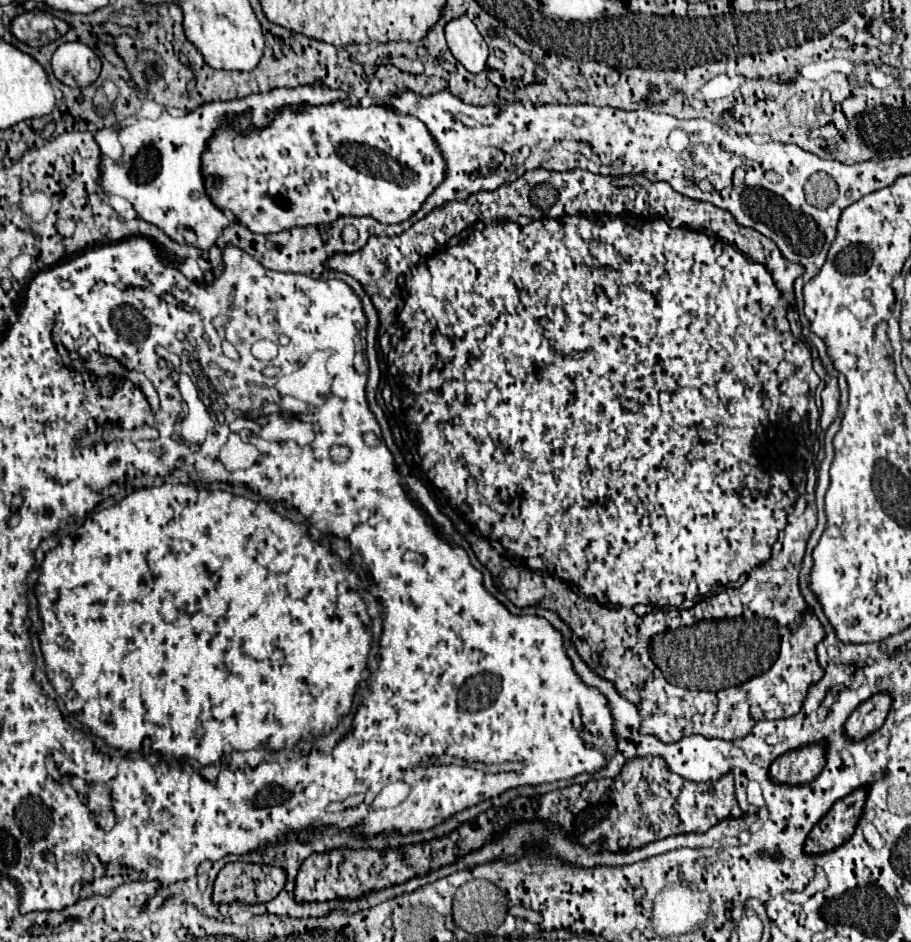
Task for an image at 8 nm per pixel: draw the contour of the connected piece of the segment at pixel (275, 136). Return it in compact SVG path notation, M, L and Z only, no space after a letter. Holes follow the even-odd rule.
M338 101L334 105L306 107L302 113L292 113L290 109L282 109L270 127L266 127L262 131L252 131L248 135L238 135L236 131L228 129L228 127L220 129L208 143L208 149L202 157L202 171L206 177L208 195L214 201L214 205L218 205L220 209L232 211L234 217L238 221L242 221L254 233L278 233L278 231L292 229L292 227L332 223L338 217L364 217L364 215L368 215L368 217L374 217L376 221L386 223L386 225L408 221L420 209L420 205L424 205L424 201L436 191L436 187L444 181L446 161L444 161L444 157L440 157L440 149L436 149L436 139L432 137L432 133L428 133L428 127L422 121L418 121L416 117L400 115L388 107L358 107L358 105L354 107L354 105L346 105L344 101ZM212 177L220 177L220 181L212 183L210 181Z

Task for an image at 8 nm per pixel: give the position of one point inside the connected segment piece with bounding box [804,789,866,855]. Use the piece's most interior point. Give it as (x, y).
(836, 827)

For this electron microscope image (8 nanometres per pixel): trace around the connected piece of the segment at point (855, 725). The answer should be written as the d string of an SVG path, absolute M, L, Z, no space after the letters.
M876 693L868 701L864 701L844 723L844 731L850 739L862 741L868 735L872 735L876 729L880 729L890 713L890 695L888 693Z

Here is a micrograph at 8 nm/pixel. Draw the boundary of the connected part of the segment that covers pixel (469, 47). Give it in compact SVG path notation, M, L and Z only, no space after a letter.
M460 17L446 25L446 41L452 55L470 73L482 73L486 69L488 45L468 17Z

